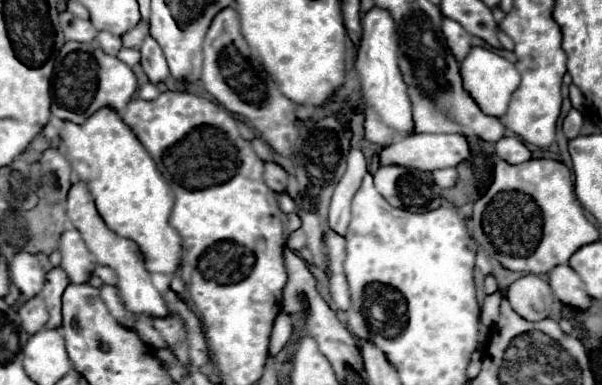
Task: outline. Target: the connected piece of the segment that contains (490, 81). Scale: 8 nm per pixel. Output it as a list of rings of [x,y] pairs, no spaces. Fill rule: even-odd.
[[[472,47],[470,55],[460,63],[462,67],[462,83],[466,87],[466,93],[478,103],[478,107],[492,117],[502,117],[506,113],[506,107],[510,103],[512,93],[516,91],[520,83],[520,73],[514,63],[506,61],[498,53],[484,49],[484,47]]]

